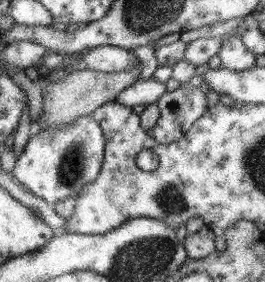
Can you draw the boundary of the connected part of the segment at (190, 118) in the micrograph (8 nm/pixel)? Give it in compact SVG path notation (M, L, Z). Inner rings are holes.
M195 82L166 91L156 102L160 109L160 118L152 128L152 137L158 143L176 142L189 131L206 109L206 90Z

